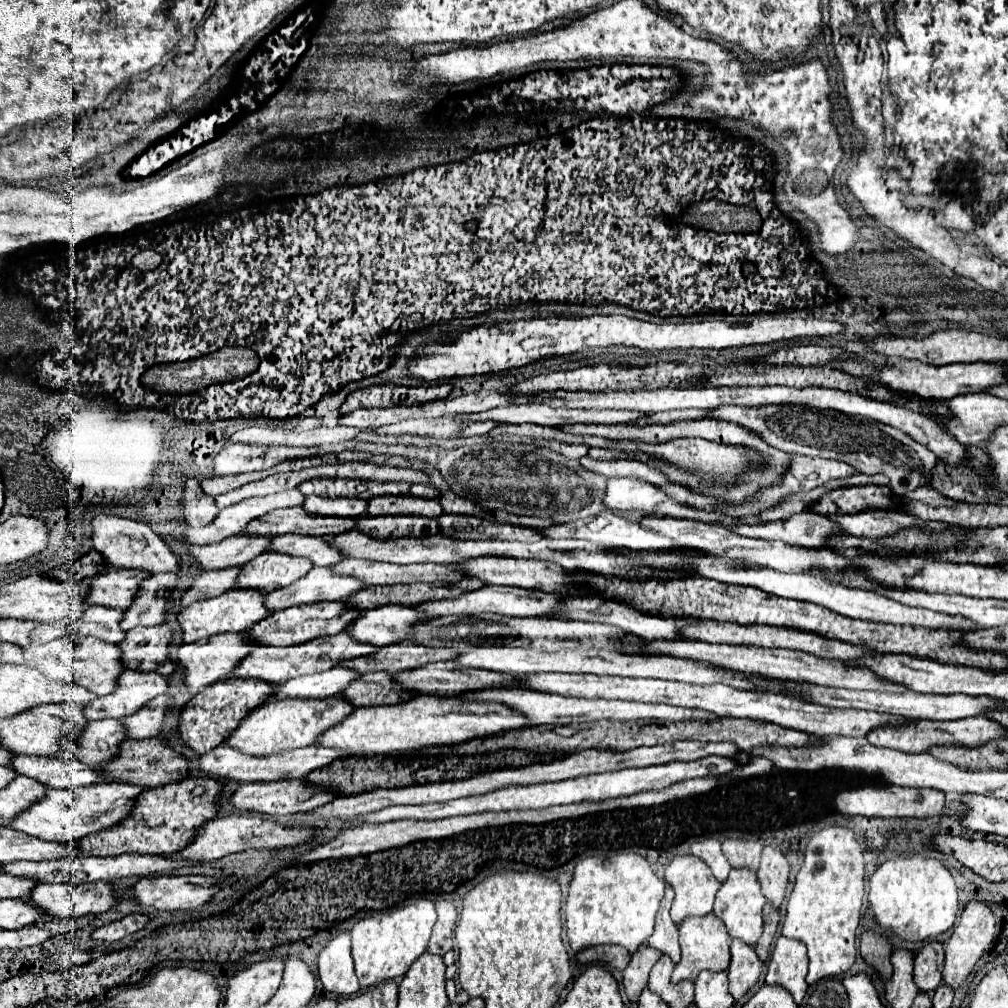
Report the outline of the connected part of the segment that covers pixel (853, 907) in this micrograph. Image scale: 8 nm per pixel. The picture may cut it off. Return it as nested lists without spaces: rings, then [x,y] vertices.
[[[827,826],[811,836],[805,862],[797,874],[795,888],[789,896],[787,916],[783,920],[783,934],[807,944],[809,950],[809,974],[807,982],[813,984],[825,976],[839,976],[847,972],[856,960],[856,932],[861,922],[861,906],[865,896],[865,856],[853,830],[843,826]]]

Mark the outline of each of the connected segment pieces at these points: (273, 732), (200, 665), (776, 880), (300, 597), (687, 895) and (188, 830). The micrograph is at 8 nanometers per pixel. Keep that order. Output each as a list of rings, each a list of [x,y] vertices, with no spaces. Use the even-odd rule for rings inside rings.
[[[331,696],[325,700],[279,700],[279,702],[265,702],[247,714],[235,730],[227,734],[223,740],[223,746],[229,746],[233,750],[239,750],[243,754],[251,756],[269,756],[275,752],[289,752],[303,746],[311,746],[317,742],[319,734],[327,730],[327,726],[333,726],[335,722],[341,722],[347,714],[351,714],[353,706],[349,702],[343,702],[339,696]]]
[[[217,634],[215,638],[197,640],[193,644],[179,646],[179,666],[183,668],[183,686],[191,690],[191,694],[201,692],[207,684],[219,682],[231,674],[235,664],[249,654],[251,642],[245,634]]]
[[[773,844],[765,846],[761,854],[761,866],[757,870],[757,876],[759,876],[765,898],[773,902],[773,906],[781,906],[785,898],[789,872],[791,872],[791,866],[785,854],[781,852],[781,848]]]
[[[313,566],[303,578],[295,580],[291,586],[283,590],[273,590],[265,596],[265,606],[271,612],[299,606],[299,604],[315,604],[315,602],[337,602],[345,600],[355,590],[365,588],[363,582],[347,576],[335,576],[329,568]]]
[[[693,854],[675,856],[665,870],[665,880],[675,890],[671,906],[675,924],[687,916],[703,916],[713,910],[713,900],[721,882],[701,858],[695,858]]]
[[[187,778],[181,782],[147,788],[143,790],[131,808],[131,814],[123,818],[119,824],[105,828],[101,832],[89,834],[79,840],[79,852],[83,856],[119,856],[119,854],[173,854],[181,850],[187,842],[191,842],[195,830],[217,814],[217,796],[221,792],[221,782],[211,778]],[[201,786],[201,796],[193,790]]]

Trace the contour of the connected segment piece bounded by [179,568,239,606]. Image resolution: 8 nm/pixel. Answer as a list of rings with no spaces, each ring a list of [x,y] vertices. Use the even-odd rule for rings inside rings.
[[[227,568],[227,570],[215,570],[215,572],[201,572],[193,578],[191,588],[187,588],[179,600],[181,606],[189,606],[191,602],[203,600],[203,598],[215,598],[231,588],[235,588],[235,574],[239,574],[239,568]]]

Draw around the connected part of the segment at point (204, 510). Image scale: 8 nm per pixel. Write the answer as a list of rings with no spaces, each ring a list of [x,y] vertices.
[[[189,478],[183,486],[183,500],[181,500],[181,512],[189,526],[207,526],[215,514],[219,514],[215,500],[203,490],[199,490],[199,480]]]

